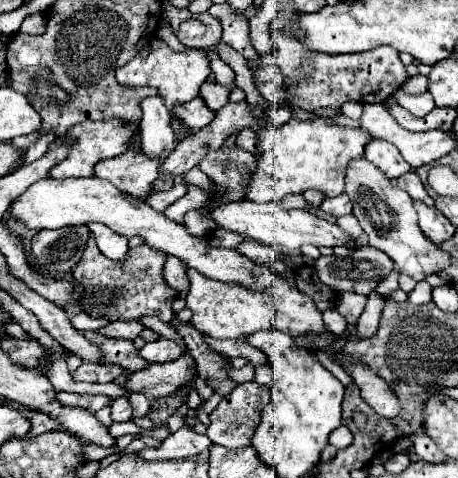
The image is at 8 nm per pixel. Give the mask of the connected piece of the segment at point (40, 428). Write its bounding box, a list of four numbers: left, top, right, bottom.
[24,412,62,438]

